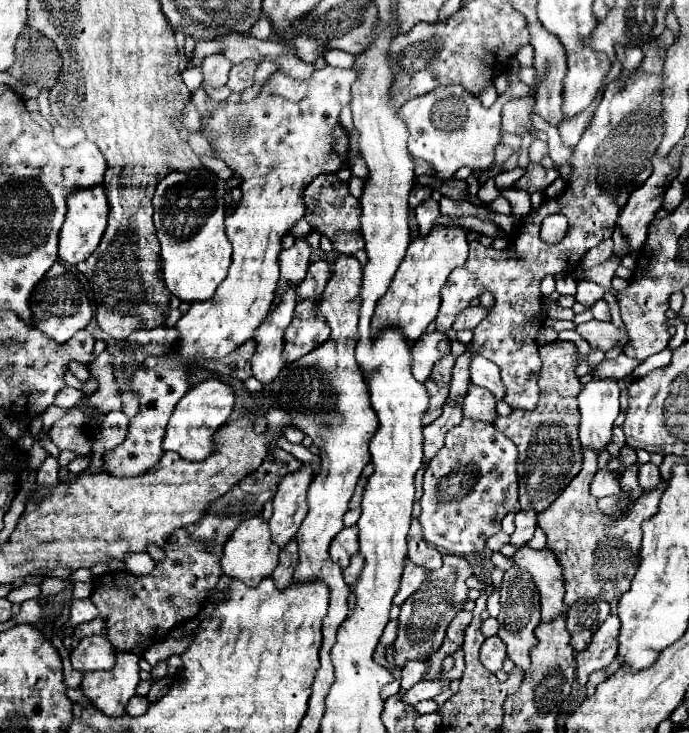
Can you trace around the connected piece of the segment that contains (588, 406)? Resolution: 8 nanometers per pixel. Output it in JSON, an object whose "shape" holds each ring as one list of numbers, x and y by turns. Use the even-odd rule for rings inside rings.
{"shape":[[593,379,579,393,579,441,599,453,613,439,613,425,619,415,619,387,615,379]]}

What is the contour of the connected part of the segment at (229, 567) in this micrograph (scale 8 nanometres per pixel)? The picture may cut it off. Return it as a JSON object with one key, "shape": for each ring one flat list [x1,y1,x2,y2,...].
{"shape":[[251,517,251,519,247,519,247,521,243,521,239,525,239,529,233,533,233,537,225,545,225,553,223,553,223,559,221,559,223,575,227,575,231,579,239,579,245,585,255,587,263,579,271,577,273,569,277,567,279,551,281,549,271,541,271,533,269,533,267,521,263,521,261,517]]}

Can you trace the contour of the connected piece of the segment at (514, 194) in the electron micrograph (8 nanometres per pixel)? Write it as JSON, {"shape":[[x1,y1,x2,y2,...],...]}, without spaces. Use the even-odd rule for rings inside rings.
{"shape":[[511,187,511,189,503,189,501,195,509,201,511,213,517,215,517,219,521,219,521,217,531,213,531,201,529,201,529,193,527,191,515,191]]}

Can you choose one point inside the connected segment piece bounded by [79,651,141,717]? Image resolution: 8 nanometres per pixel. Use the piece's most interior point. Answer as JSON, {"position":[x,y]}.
{"position":[110,691]}

